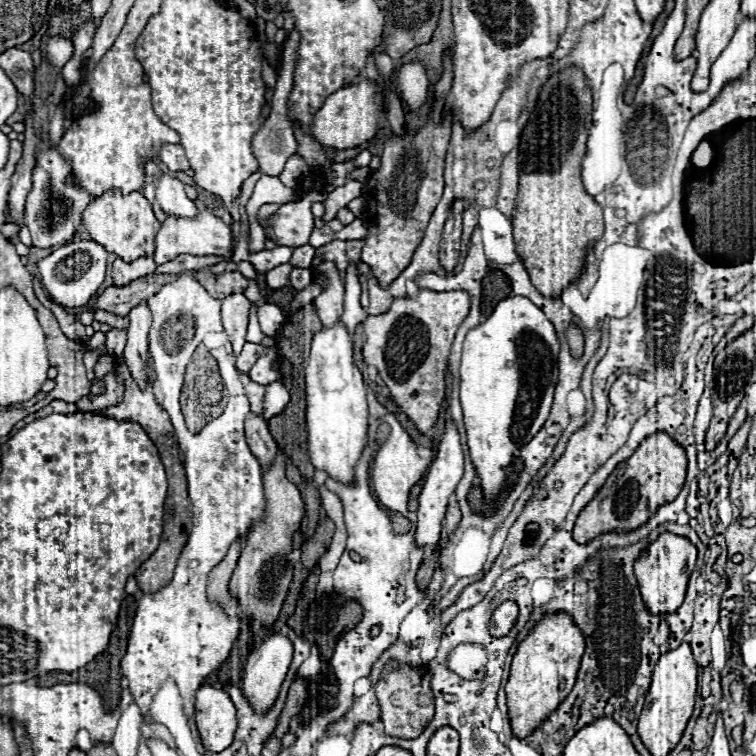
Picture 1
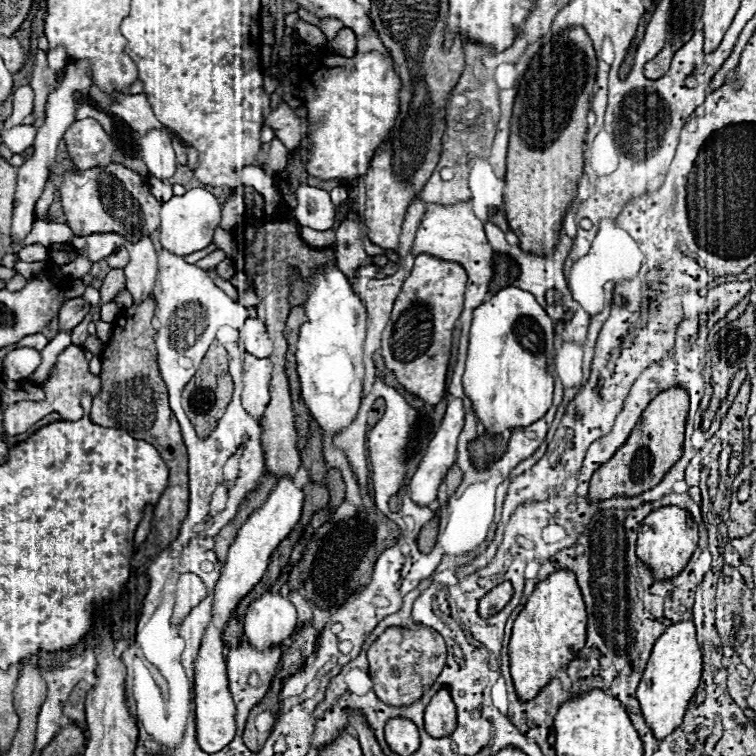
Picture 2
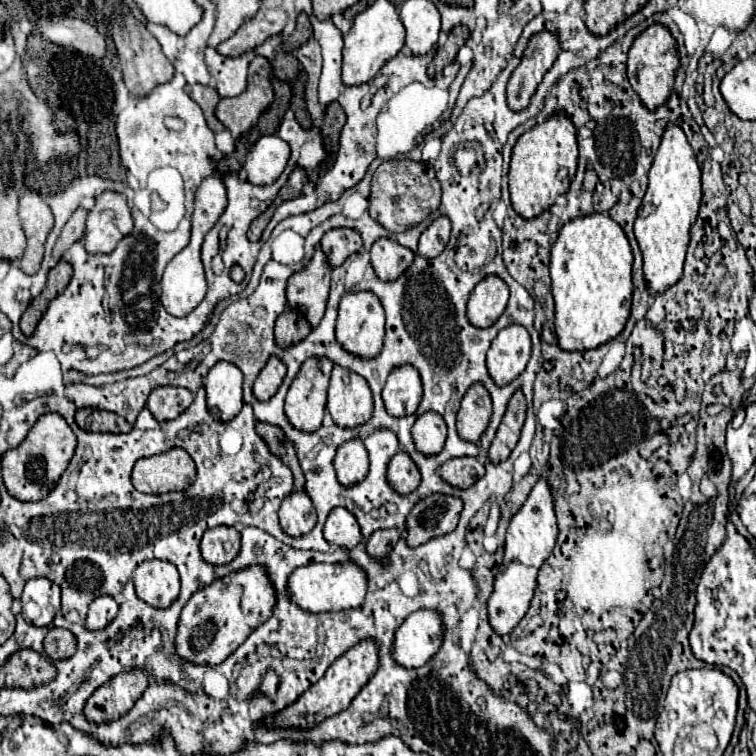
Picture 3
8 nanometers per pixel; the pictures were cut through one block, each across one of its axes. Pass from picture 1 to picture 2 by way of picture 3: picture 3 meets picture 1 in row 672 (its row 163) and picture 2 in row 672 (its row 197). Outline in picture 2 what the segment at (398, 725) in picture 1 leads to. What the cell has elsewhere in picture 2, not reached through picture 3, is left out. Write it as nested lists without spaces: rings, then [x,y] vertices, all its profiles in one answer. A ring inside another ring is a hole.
[[[412,624],[410,628],[388,628],[370,648],[370,678],[376,696],[388,706],[410,706],[430,690],[446,664],[446,644],[438,632]]]

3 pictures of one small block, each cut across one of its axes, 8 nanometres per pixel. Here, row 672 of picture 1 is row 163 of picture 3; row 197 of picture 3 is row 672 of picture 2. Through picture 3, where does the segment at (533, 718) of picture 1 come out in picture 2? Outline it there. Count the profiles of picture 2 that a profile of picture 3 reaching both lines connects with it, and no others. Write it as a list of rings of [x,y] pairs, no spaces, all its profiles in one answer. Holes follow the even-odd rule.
[[[554,572],[546,580],[542,580],[532,596],[528,598],[524,610],[514,622],[512,628],[512,638],[510,638],[510,672],[514,680],[516,694],[522,702],[528,702],[540,694],[540,690],[556,678],[558,670],[564,670],[584,648],[586,644],[586,610],[584,610],[584,600],[580,594],[580,588],[576,584],[576,578],[572,572]]]

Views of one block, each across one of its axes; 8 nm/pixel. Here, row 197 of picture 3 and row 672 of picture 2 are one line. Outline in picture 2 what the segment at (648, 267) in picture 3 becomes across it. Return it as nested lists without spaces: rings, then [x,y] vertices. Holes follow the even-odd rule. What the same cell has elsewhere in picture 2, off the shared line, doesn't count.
[[[690,620],[678,622],[664,630],[664,634],[656,640],[644,676],[638,684],[638,702],[642,706],[642,714],[652,734],[658,740],[664,740],[672,734],[686,714],[686,706],[694,696],[702,676],[702,654],[696,642],[696,628]]]

